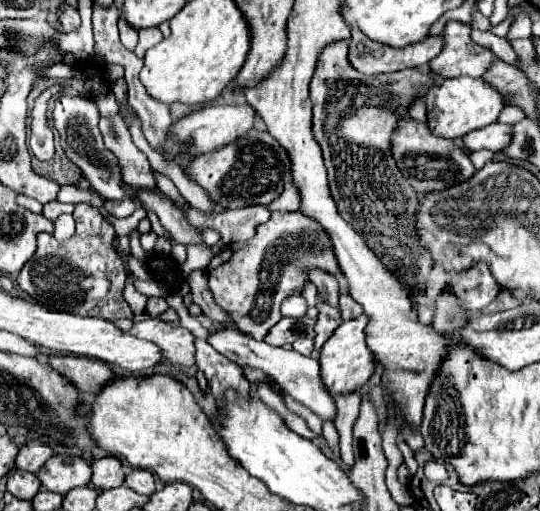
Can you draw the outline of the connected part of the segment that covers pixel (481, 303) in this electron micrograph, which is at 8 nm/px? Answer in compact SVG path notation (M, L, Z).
M478 263L478 267L454 273L446 287L458 297L468 313L484 309L500 293L500 287L496 279L490 277L490 269L486 267L486 263Z

